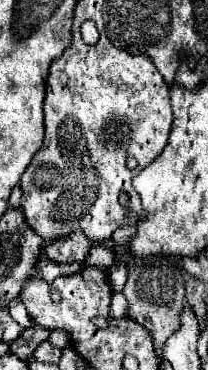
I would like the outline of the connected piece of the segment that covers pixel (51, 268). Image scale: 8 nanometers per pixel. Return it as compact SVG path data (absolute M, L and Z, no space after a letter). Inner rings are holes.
M41 257L41 259L39 259L39 263L37 263L37 267L35 267L35 271L33 271L33 275L41 275L43 279L47 279L47 281L51 283L55 277L77 273L77 271L81 271L83 267L85 267L85 263L71 263L71 265L63 265L63 263L55 263L55 261L51 261L51 259Z

